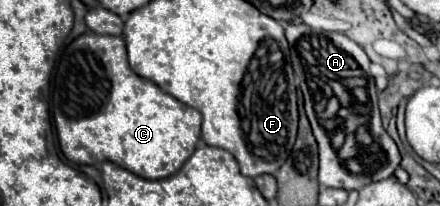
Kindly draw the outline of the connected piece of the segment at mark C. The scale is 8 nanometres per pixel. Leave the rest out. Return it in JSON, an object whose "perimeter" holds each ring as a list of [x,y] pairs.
{"perimeter":[[[90,30],[72,40],[54,64],[52,116],[60,148],[70,162],[94,166],[104,160],[110,160],[134,172],[136,176],[150,180],[172,176],[182,168],[182,164],[196,150],[202,126],[202,114],[198,110],[182,104],[162,88],[158,88],[154,82],[132,72],[132,68],[128,66],[126,42],[122,36],[100,36]]]}

